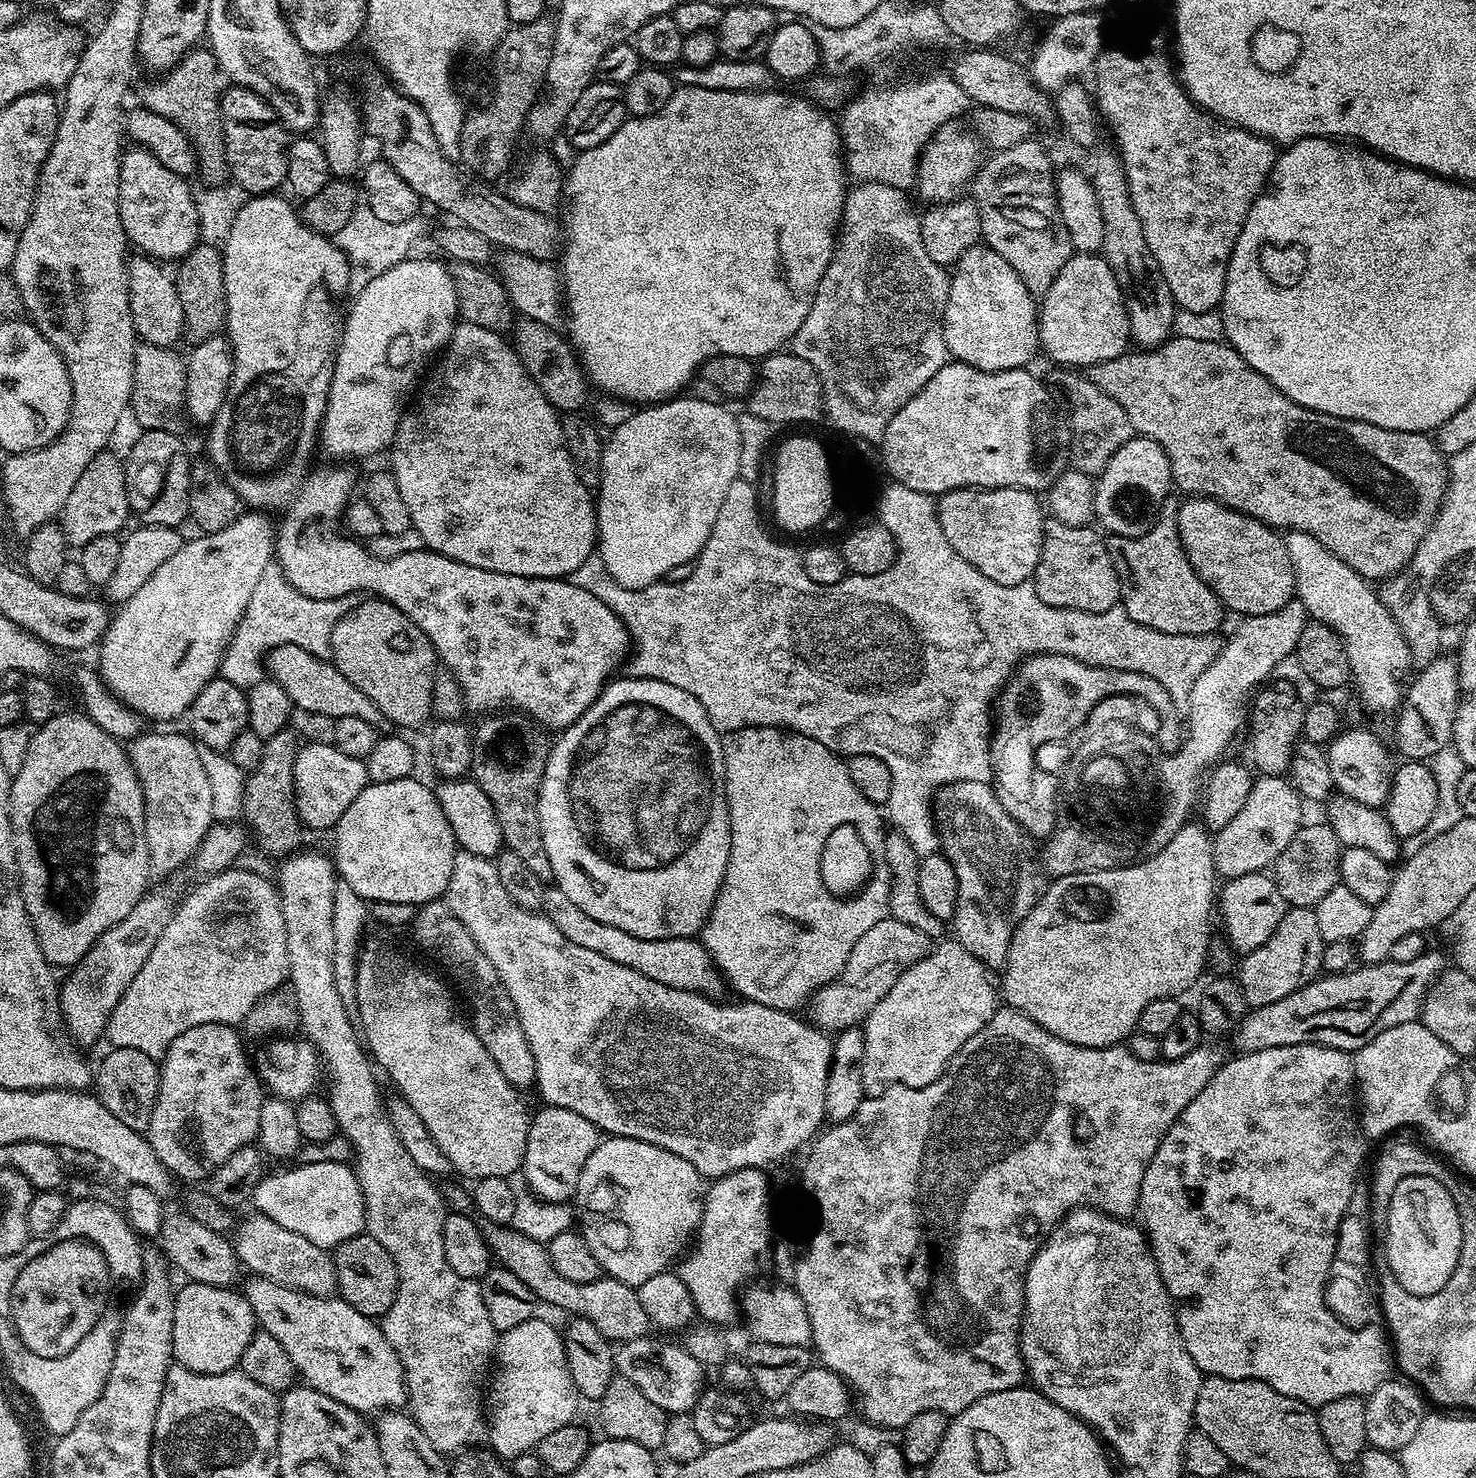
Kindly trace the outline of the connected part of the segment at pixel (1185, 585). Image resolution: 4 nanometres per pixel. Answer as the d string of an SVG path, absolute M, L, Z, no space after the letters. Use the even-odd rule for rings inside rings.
M1172 498L1165 499L1152 529L1138 537L1109 535L1106 540L1108 553L1120 579L1122 607L1126 614L1130 614L1130 618L1134 618L1134 622L1142 622L1142 626L1150 626L1150 630L1162 630L1162 634L1205 638L1204 636L1219 630L1220 623L1223 622L1224 616L1226 617L1226 609L1214 594L1214 590L1210 590L1210 586L1206 586L1206 582L1198 578L1194 566L1190 566L1186 558L1186 550L1178 534L1177 507L1177 501L1172 501Z

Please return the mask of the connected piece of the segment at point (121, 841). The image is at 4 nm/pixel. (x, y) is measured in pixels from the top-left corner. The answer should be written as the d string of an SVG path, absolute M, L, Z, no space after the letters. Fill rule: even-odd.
M57 711L55 716L50 717L47 722L39 725L32 732L32 741L26 750L26 758L22 761L22 770L12 777L12 789L8 799L8 813L10 814L10 826L12 827L12 841L16 851L16 865L20 871L20 893L26 906L26 914L32 920L32 925L38 938L38 946L42 946L42 954L48 959L49 964L57 969L67 969L75 966L94 946L94 942L106 928L118 926L126 918L130 910L144 897L146 885L144 885L144 871L149 871L150 861L148 849L144 842L144 795L142 786L138 782L138 774L130 762L125 745L114 739L102 726L98 726L84 715L83 711L76 712Z

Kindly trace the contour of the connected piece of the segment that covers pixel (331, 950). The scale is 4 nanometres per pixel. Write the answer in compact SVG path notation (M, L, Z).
M297 851L281 863L284 865L280 868L278 881L280 906L286 922L286 949L289 950L288 980L296 991L294 1005L298 1024L300 1028L304 1027L303 1035L320 1053L326 1084L328 1080L332 1087L330 1103L336 1127L352 1144L354 1171L362 1186L366 1206L364 1226L367 1235L386 1246L386 1254L394 1258L394 1266L398 1270L398 1294L394 1298L394 1306L390 1306L388 1313L382 1317L382 1327L386 1342L394 1346L394 1354L398 1354L402 1362L404 1383L408 1386L407 1407L422 1434L430 1438L430 1446L445 1454L456 1454L475 1434L476 1427L479 1424L481 1427L482 1393L494 1360L498 1333L494 1322L490 1322L490 1314L486 1314L486 1302L482 1302L479 1283L470 1278L462 1278L462 1274L454 1274L450 1262L446 1262L446 1249L442 1246L445 1197L432 1185L433 1177L419 1169L417 1163L410 1158L409 1151L402 1146L389 1120L386 1100L380 1097L380 1088L372 1073L373 1061L366 1053L361 1035L351 1024L348 1010L338 994L334 938L334 898L338 873L335 865L320 852L304 851Z

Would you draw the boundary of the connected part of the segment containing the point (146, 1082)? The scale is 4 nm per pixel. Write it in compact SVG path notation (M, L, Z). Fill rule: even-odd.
M113 1047L104 1056L104 1061L94 1072L94 1094L125 1126L130 1130L147 1133L150 1126L150 1114L154 1114L154 1102L158 1098L160 1070L155 1059L148 1057L141 1050Z

